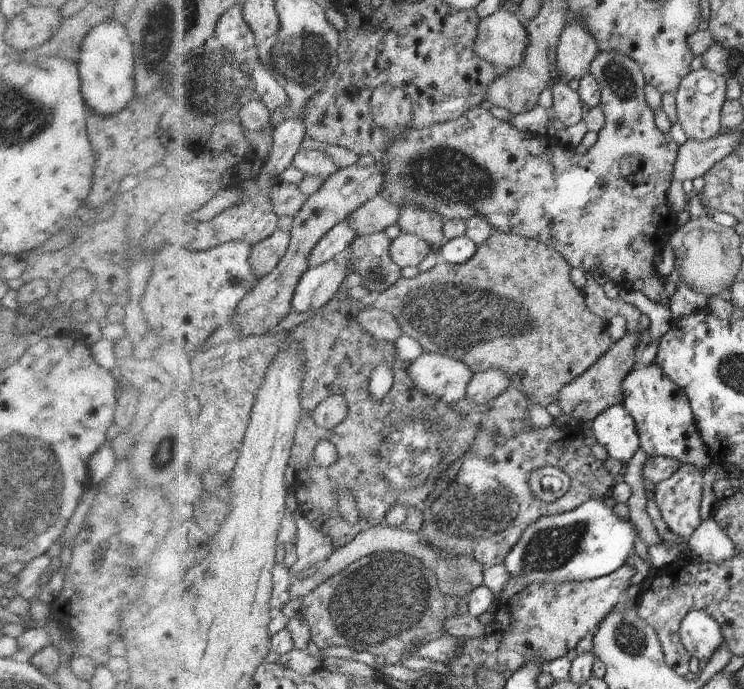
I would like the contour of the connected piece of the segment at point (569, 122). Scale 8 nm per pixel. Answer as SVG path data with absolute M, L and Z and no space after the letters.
M557 80L552 87L554 116L566 127L578 124L584 118L584 106L580 95L566 83Z

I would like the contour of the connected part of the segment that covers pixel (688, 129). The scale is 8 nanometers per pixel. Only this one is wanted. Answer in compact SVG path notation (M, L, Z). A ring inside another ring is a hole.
M702 67L690 72L675 92L677 120L684 128L688 140L707 141L719 134L722 126L722 107L726 102L726 75Z

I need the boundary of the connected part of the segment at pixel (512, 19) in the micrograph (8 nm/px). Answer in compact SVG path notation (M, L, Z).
M503 4L492 15L480 20L477 40L474 42L474 52L486 62L493 64L497 69L502 70L522 64L526 46L528 46L528 34L526 34L523 19L514 6Z

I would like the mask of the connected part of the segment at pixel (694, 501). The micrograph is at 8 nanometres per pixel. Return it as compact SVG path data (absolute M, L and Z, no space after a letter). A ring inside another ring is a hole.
M680 461L680 468L667 478L666 480L659 481L656 485L650 486L651 497L655 501L664 522L668 528L678 534L680 538L687 540L692 536L692 532L700 526L700 500L703 495L703 482L702 478L704 471L688 462Z

